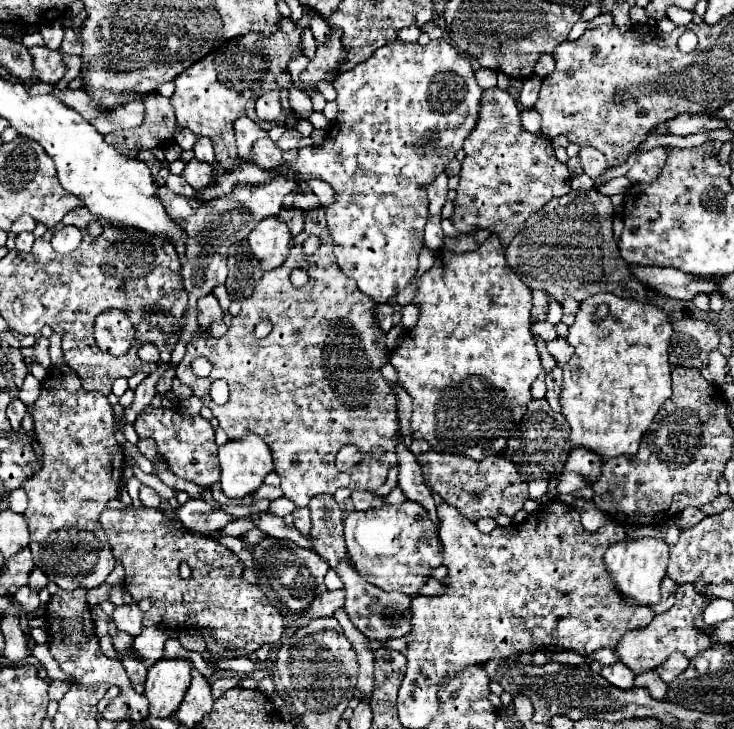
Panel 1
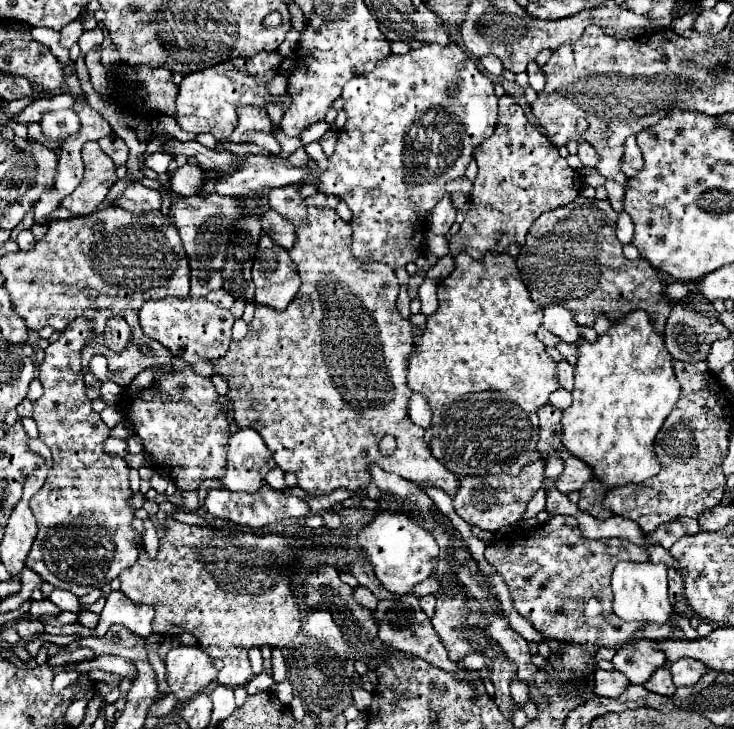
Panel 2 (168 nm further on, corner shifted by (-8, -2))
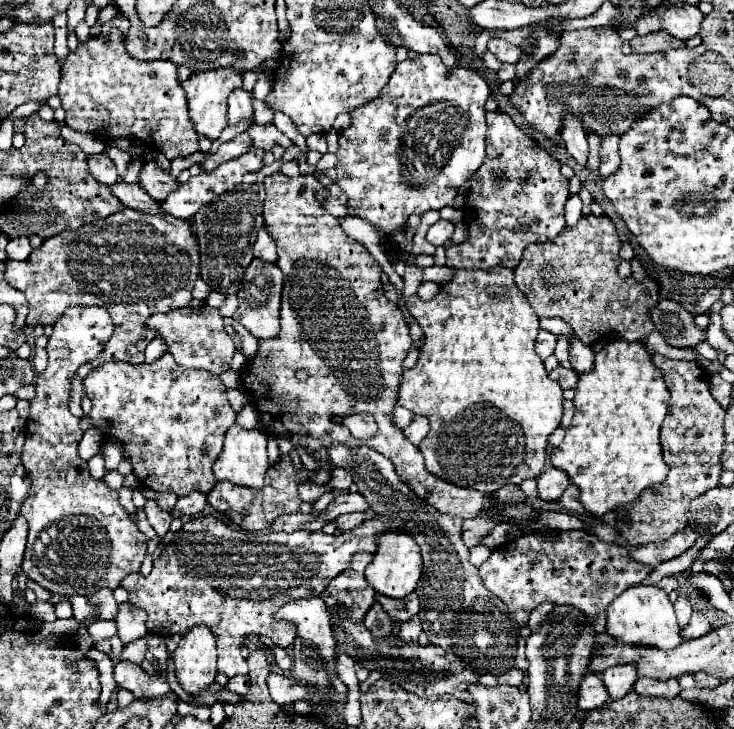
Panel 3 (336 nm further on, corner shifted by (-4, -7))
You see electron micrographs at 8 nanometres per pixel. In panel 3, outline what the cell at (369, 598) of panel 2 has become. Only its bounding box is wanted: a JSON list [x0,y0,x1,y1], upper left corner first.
[364,602,392,638]

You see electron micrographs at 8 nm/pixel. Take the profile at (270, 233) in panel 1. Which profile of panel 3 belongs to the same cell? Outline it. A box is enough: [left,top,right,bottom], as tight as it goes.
[234,258,284,338]

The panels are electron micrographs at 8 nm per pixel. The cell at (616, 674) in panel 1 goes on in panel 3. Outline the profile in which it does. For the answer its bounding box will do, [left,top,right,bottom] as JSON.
[578,674,608,710]

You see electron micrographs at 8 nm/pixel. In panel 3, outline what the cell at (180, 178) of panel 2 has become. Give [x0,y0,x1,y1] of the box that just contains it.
[138,162,180,200]

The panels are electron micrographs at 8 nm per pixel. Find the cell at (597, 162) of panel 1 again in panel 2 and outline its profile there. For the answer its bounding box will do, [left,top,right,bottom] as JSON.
[578,143,600,167]

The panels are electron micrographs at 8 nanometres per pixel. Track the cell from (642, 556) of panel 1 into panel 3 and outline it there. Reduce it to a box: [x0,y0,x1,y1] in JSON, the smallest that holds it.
[606,586,682,648]

